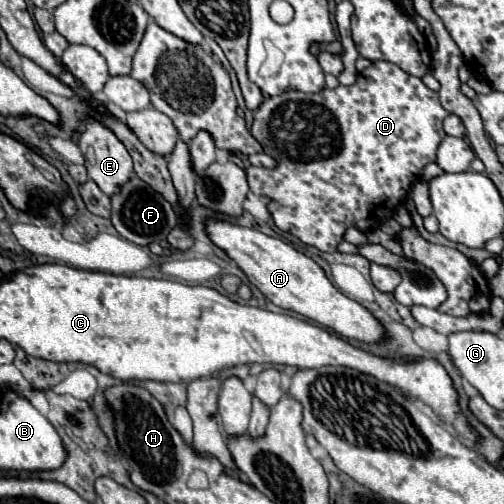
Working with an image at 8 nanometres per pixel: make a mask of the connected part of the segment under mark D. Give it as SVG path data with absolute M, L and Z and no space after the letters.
M374 61L368 69L364 69L360 75L358 75L358 81L350 87L336 87L336 89L322 89L318 93L302 93L302 91L286 91L278 97L268 97L260 109L256 111L254 115L254 121L252 121L252 127L250 127L250 133L252 137L262 145L262 151L266 155L270 155L274 161L276 161L276 167L270 169L270 171L252 171L250 167L246 169L246 175L248 175L248 185L252 189L252 193L256 195L264 195L270 199L268 203L268 211L272 213L272 219L276 223L278 229L286 231L286 233L292 233L296 235L300 241L304 241L306 245L312 245L320 251L336 251L338 243L344 239L344 233L348 227L356 227L358 231L370 231L370 229L376 229L380 227L380 223L388 217L394 215L394 209L404 201L404 197L408 195L410 191L410 185L422 177L422 171L424 167L428 165L428 161L434 161L436 159L436 149L440 145L440 141L446 137L444 129L442 129L442 121L444 117L448 115L448 111L440 105L438 101L438 93L428 89L418 77L412 77L408 75L406 71L402 71L400 67L396 67L394 63L388 63L388 61Z

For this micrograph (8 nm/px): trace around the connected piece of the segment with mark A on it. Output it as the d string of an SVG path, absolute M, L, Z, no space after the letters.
M220 219L206 221L206 235L244 271L248 281L256 285L262 291L262 295L268 297L274 305L300 313L346 339L372 343L386 337L382 323L366 307L362 307L354 299L340 293L328 281L328 277L324 275L322 267L316 261L296 251L292 245L284 243L282 239L264 235L256 229L248 229L230 221L220 221Z

